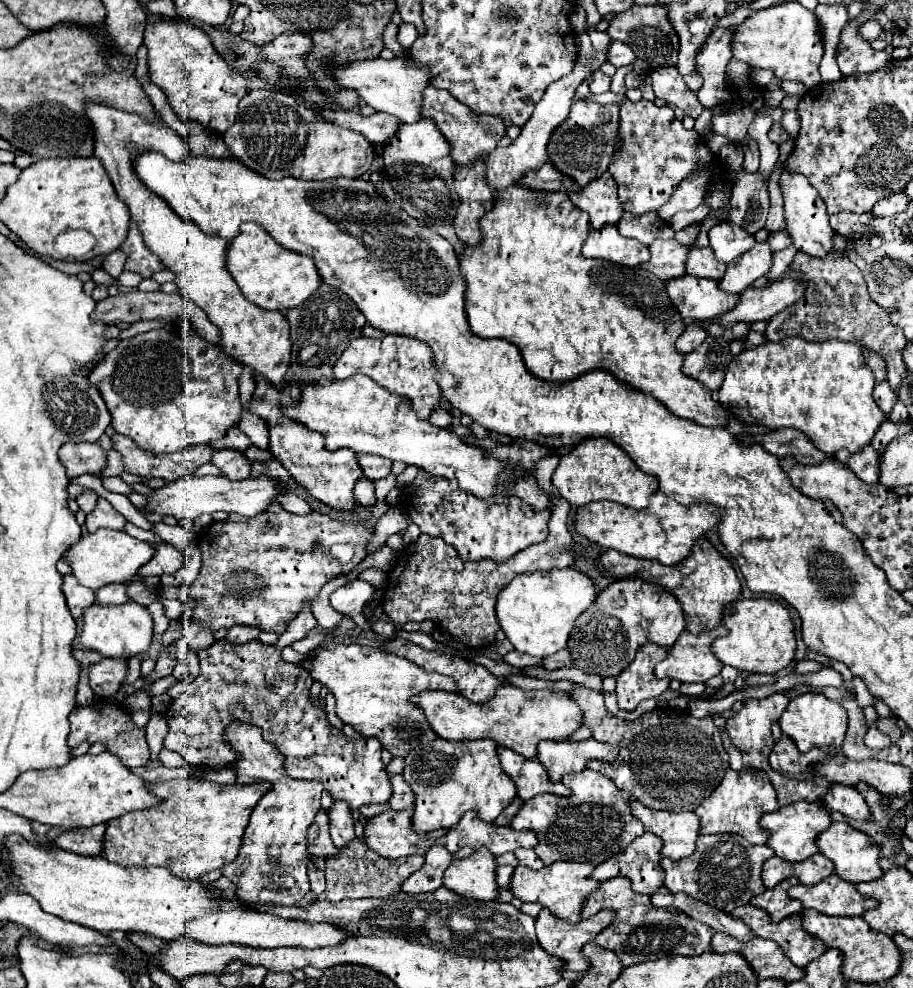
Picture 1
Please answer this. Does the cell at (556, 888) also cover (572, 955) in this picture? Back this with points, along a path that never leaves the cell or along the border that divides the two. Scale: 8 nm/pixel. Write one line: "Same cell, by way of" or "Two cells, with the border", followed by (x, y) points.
Two cells, with the border (544, 908), (551, 911), (551, 913), (556, 918), (562, 919), (564, 922), (570, 924), (577, 924), (582, 920)

